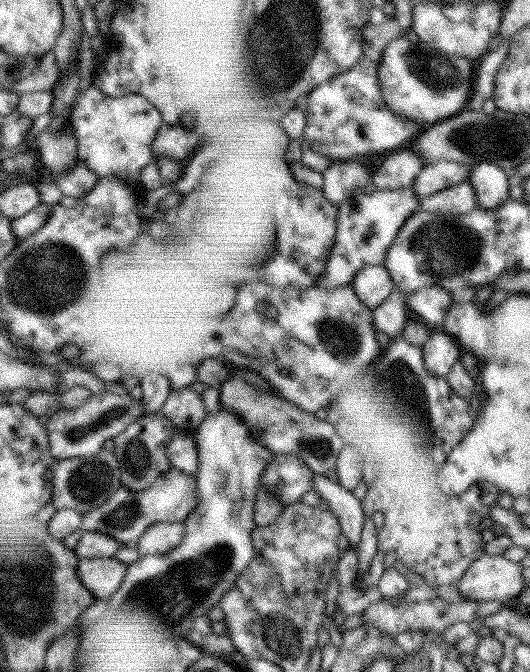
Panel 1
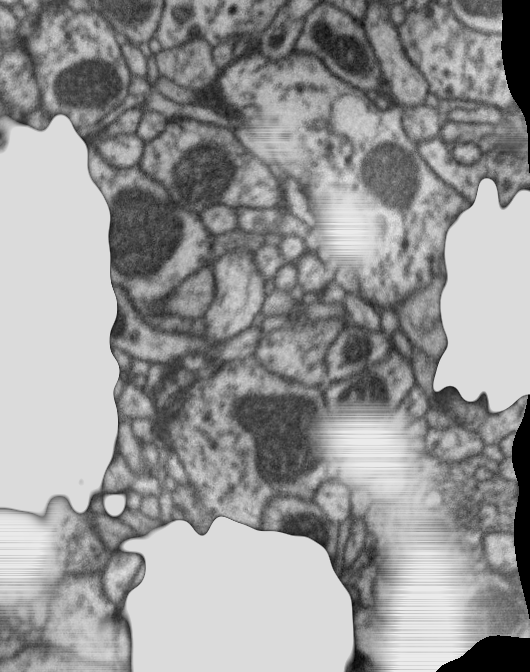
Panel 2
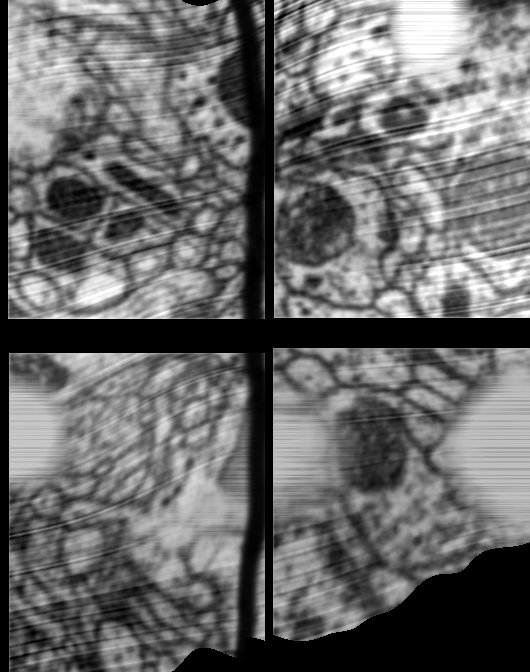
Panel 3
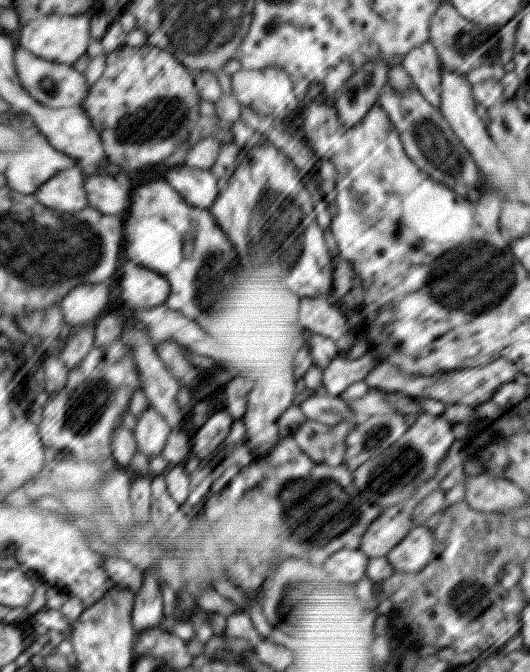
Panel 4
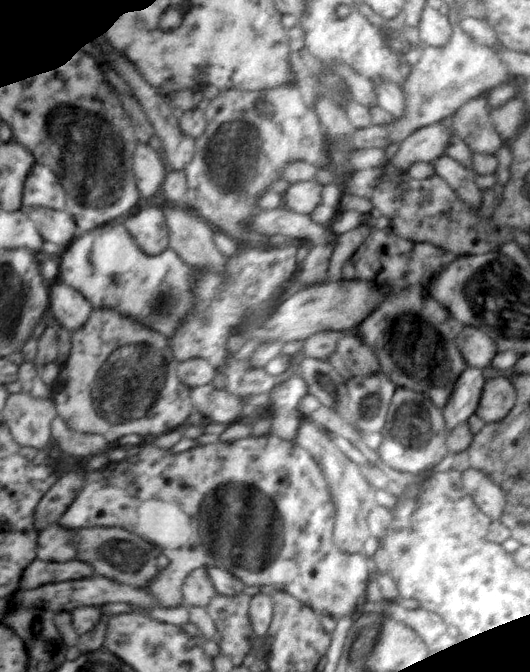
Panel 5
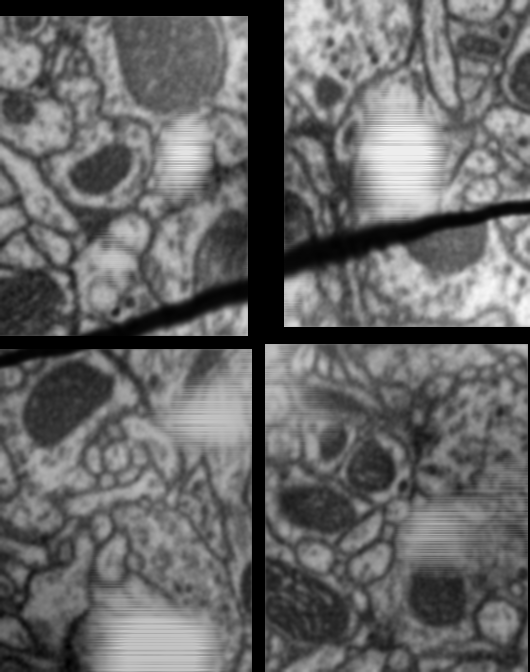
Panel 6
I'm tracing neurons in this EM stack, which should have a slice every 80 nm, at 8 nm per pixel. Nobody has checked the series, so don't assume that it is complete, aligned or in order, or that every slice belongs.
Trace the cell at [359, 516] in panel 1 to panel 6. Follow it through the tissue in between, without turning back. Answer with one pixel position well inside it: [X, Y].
[108, 566]

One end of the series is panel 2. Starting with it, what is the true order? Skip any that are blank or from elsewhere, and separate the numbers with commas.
2, 4, 5, 6, 3, 1

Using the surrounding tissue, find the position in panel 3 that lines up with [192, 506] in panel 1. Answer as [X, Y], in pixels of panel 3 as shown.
[91, 307]

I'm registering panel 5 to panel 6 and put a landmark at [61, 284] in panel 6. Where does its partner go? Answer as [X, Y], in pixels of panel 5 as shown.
[87, 211]

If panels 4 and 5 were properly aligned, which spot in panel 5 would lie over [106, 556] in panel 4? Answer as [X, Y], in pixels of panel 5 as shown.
[384, 108]

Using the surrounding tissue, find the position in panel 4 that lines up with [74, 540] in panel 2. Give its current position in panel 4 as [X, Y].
[106, 581]

